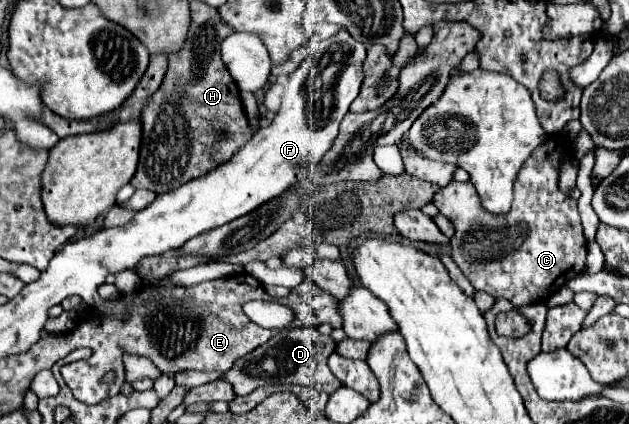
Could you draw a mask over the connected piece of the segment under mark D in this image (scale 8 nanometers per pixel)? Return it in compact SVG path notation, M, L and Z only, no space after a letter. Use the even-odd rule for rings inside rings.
M293 328L293 332L281 332L259 346L259 350L239 358L221 378L233 386L237 396L245 396L265 384L301 384L331 394L341 386L327 366L327 356L331 352L335 352L335 340L331 336L319 334L317 328Z

